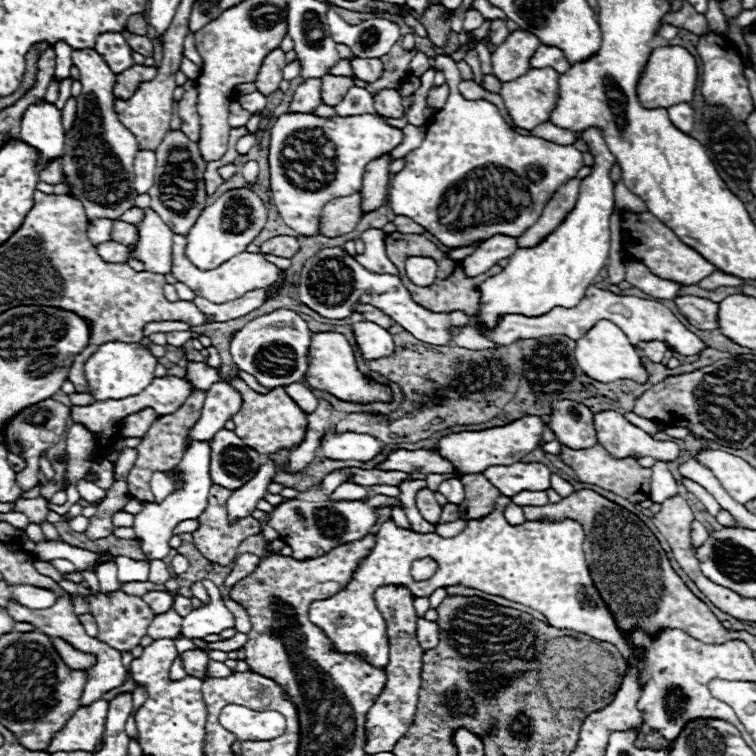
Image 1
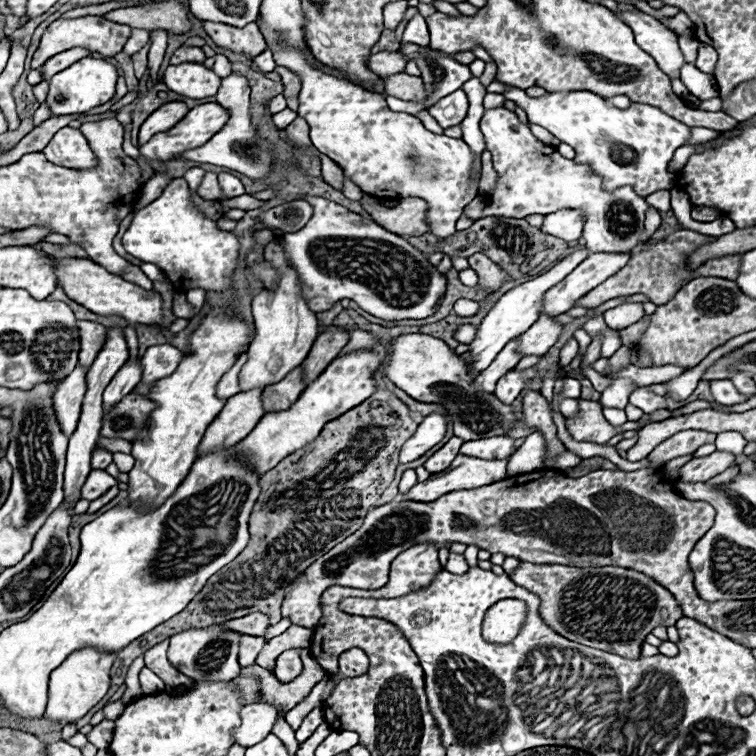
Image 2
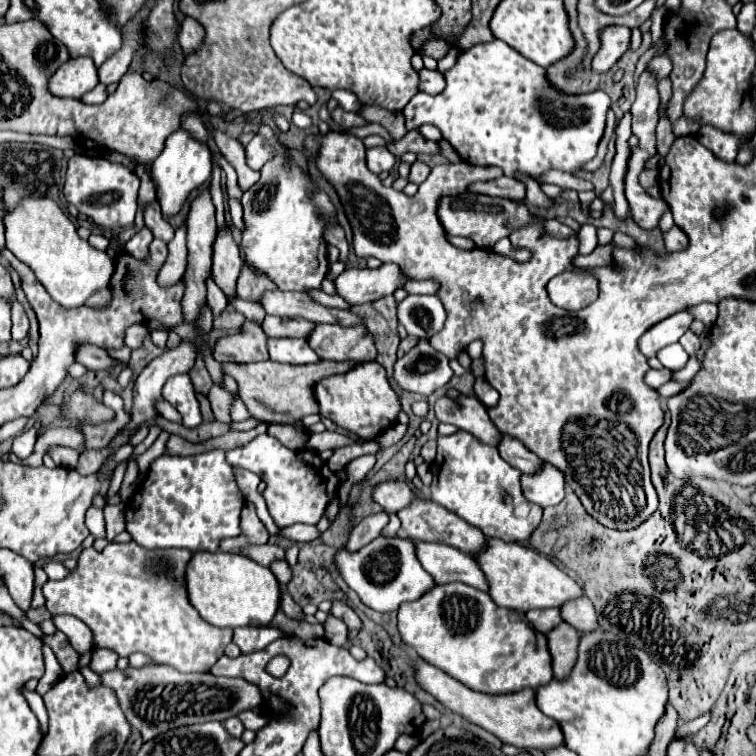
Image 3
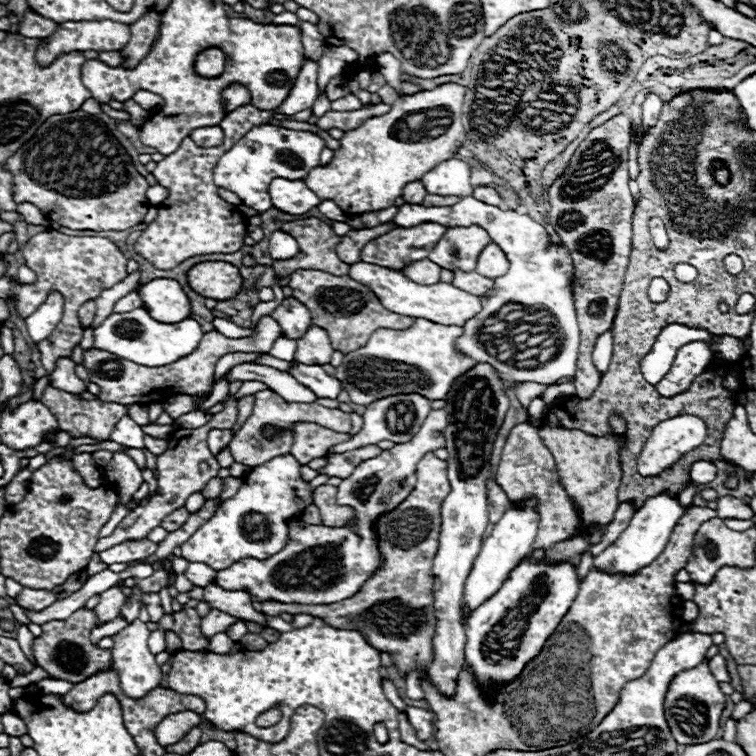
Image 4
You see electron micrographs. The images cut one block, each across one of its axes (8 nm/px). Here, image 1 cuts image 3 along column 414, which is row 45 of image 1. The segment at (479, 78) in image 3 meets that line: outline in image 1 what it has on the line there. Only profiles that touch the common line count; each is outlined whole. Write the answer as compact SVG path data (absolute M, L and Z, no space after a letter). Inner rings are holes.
M104 32L96 40L96 52L104 58L104 62L110 66L112 72L120 74L134 66L134 60L130 56L130 46L126 44L124 36L120 32Z

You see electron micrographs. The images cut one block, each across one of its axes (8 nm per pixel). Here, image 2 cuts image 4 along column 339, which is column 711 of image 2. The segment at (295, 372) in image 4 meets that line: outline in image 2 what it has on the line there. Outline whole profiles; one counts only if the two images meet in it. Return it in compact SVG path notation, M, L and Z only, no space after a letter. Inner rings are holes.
M712 380L710 382L710 392L712 392L712 396L714 396L714 400L718 402L718 404L738 404L738 402L744 402L746 398L744 396L740 396L738 392L736 392L736 388L734 388L734 384L730 382L730 380Z

